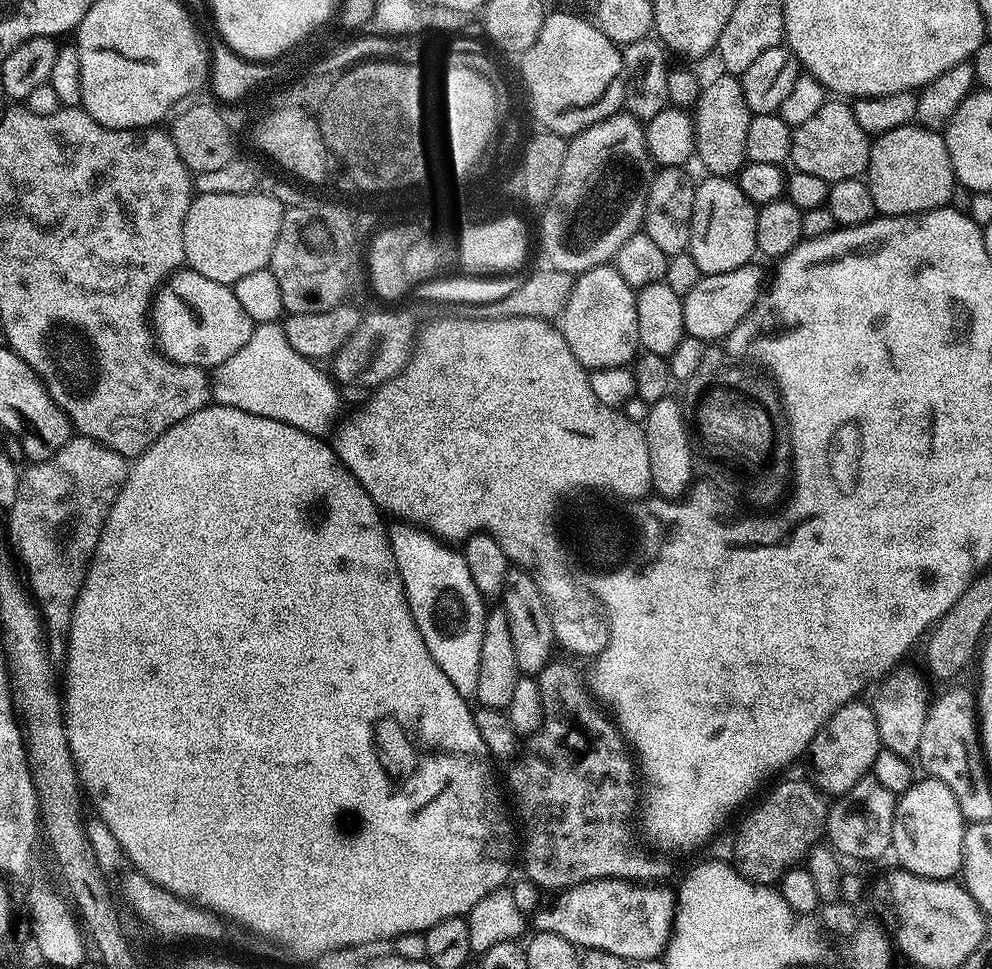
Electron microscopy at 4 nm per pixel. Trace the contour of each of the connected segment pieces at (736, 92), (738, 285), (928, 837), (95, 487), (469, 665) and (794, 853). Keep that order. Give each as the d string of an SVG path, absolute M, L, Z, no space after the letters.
M719 74L712 81L705 83L700 90L700 97L694 105L694 123L696 126L695 155L704 163L704 172L714 176L735 177L748 160L746 154L746 134L750 131L750 122L754 113L746 106L746 94L742 94L742 86L737 77Z
M744 264L738 270L730 270L726 274L701 275L694 290L690 290L682 298L685 333L705 342L720 342L727 338L734 326L746 319L748 313L759 304L765 291L766 276L764 280L764 272L758 264Z
M920 778L913 782L906 791L899 793L894 814L894 834L890 852L893 857L896 855L896 860L900 863L897 865L903 871L912 872L927 880L951 880L964 866L965 829L964 815L962 810L958 810L958 802L954 799L954 794L950 794L950 786L946 786L946 782Z
M76 434L66 442L66 446L62 446L62 450L58 450L58 454L29 463L27 467L19 473L17 498L6 512L8 543L22 565L32 598L40 615L44 617L47 635L53 641L63 641L68 634L78 590L84 581L88 564L92 561L92 551L96 548L102 526L106 522L106 514L110 514L110 506L114 506L114 498L118 498L126 482L130 464L122 454L102 446L96 440Z
M403 522L397 523L395 527L389 531L388 541L394 550L394 562L402 578L402 586L412 617L418 630L422 630L426 650L430 650L434 662L438 662L438 670L442 670L442 674L450 678L450 683L454 685L454 690L458 690L458 694L466 698L475 697L478 690L478 666L482 658L486 601L478 594L478 586L474 586L474 578L470 578L470 566L466 566L463 555L457 549L456 552L452 549L455 547L436 539L431 533Z
M781 779L776 789L745 818L732 840L731 863L737 872L745 879L755 884L775 885L792 868L797 867L807 857L813 848L817 847L816 840L825 835L824 823L828 820L829 801L817 790L816 786L807 779Z

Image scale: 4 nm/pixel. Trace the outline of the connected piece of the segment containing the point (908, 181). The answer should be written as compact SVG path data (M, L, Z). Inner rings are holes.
M915 122L871 141L866 179L870 194L874 194L876 211L882 216L913 216L943 208L957 185L943 135L931 128L921 128Z

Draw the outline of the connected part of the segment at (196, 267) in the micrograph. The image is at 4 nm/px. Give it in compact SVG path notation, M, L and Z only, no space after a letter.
M262 192L197 195L186 214L182 230L187 267L202 274L202 278L229 286L253 270L269 267L286 208L274 197L263 196Z

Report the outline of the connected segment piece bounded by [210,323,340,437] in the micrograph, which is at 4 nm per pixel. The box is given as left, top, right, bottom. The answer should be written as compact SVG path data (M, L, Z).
M279 323L258 324L253 327L246 346L242 346L238 354L230 354L230 358L226 358L226 362L219 364L211 373L210 396L215 403L234 406L262 418L274 418L274 422L286 422L290 426L298 426L298 430L306 430L312 436L323 437L333 423L332 415L335 414L340 400L336 397L337 385L326 372L324 374L316 368L319 367L313 361L298 354L298 350L294 350L286 342Z

